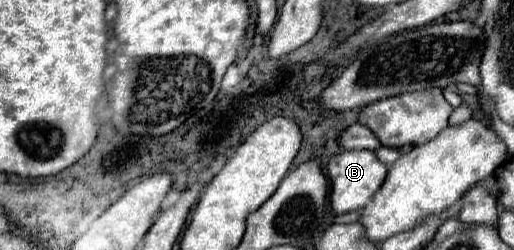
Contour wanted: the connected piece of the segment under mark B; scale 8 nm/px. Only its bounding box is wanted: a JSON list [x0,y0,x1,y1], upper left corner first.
[329,150,387,214]

